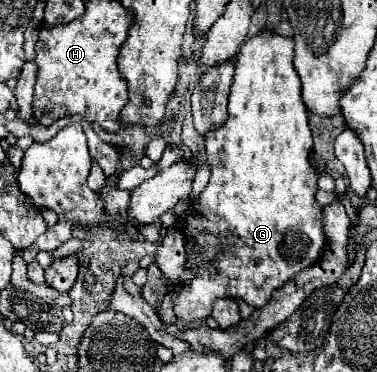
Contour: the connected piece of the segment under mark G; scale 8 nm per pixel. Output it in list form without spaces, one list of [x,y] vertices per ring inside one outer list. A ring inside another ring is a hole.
[[[261,32],[255,38],[251,38],[245,46],[241,46],[241,52],[237,54],[235,60],[235,76],[233,76],[233,84],[231,84],[231,94],[229,94],[229,110],[227,110],[227,120],[219,126],[213,128],[211,132],[207,132],[205,136],[205,160],[211,168],[211,180],[205,186],[205,190],[199,194],[197,200],[193,200],[187,208],[187,212],[183,214],[181,222],[175,224],[175,228],[179,228],[185,236],[185,248],[187,248],[187,260],[185,260],[185,270],[191,270],[195,274],[195,278],[191,282],[183,282],[183,286],[175,292],[173,298],[173,310],[177,320],[183,322],[205,322],[211,316],[213,310],[213,302],[219,298],[231,298],[231,300],[243,300],[253,308],[261,308],[269,302],[271,294],[281,288],[283,284],[287,284],[289,280],[293,280],[295,274],[299,274],[301,270],[313,266],[321,254],[323,248],[327,246],[329,238],[325,236],[323,230],[323,210],[321,204],[315,200],[315,192],[317,192],[317,170],[311,164],[311,152],[313,152],[313,136],[309,130],[309,120],[307,120],[307,108],[301,100],[301,80],[293,68],[293,40],[291,38],[281,38],[277,34],[271,32]]]

